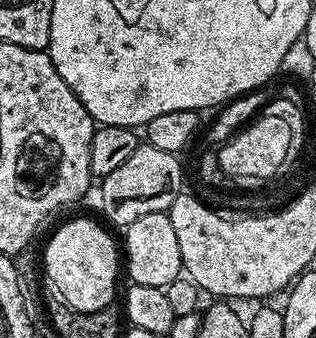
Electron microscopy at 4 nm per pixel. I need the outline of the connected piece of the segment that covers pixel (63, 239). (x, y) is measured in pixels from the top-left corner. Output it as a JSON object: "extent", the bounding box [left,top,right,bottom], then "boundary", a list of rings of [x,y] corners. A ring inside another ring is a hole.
{"extent":[44,217,122,311],"boundary":[[[76,217],[60,225],[52,233],[44,249],[44,273],[57,289],[59,300],[78,311],[102,311],[117,300],[116,276],[121,276],[122,261],[118,256],[118,241],[111,237],[99,220]],[[117,257],[117,258],[116,258]]]}

